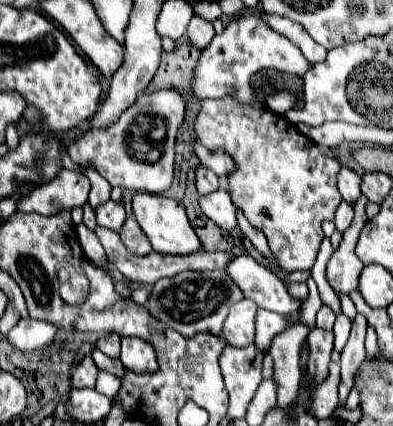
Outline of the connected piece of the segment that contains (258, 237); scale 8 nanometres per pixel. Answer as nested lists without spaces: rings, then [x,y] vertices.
[[[237,211],[237,223],[239,223],[241,231],[243,231],[243,233],[251,239],[251,243],[257,247],[257,251],[261,251],[271,263],[275,263],[275,259],[273,259],[273,255],[271,255],[271,251],[269,251],[269,247],[267,247],[265,235],[261,233],[261,229],[255,229],[255,227],[247,221],[247,217],[243,215],[243,211]]]

